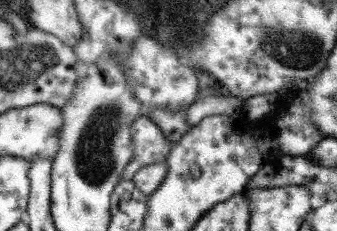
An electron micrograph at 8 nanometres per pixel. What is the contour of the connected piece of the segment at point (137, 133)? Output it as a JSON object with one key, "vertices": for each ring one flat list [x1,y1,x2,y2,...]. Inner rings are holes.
{"vertices":[[147,115,136,118,132,126,132,143,132,158,141,161,142,166,166,160,172,148,172,142]]}

